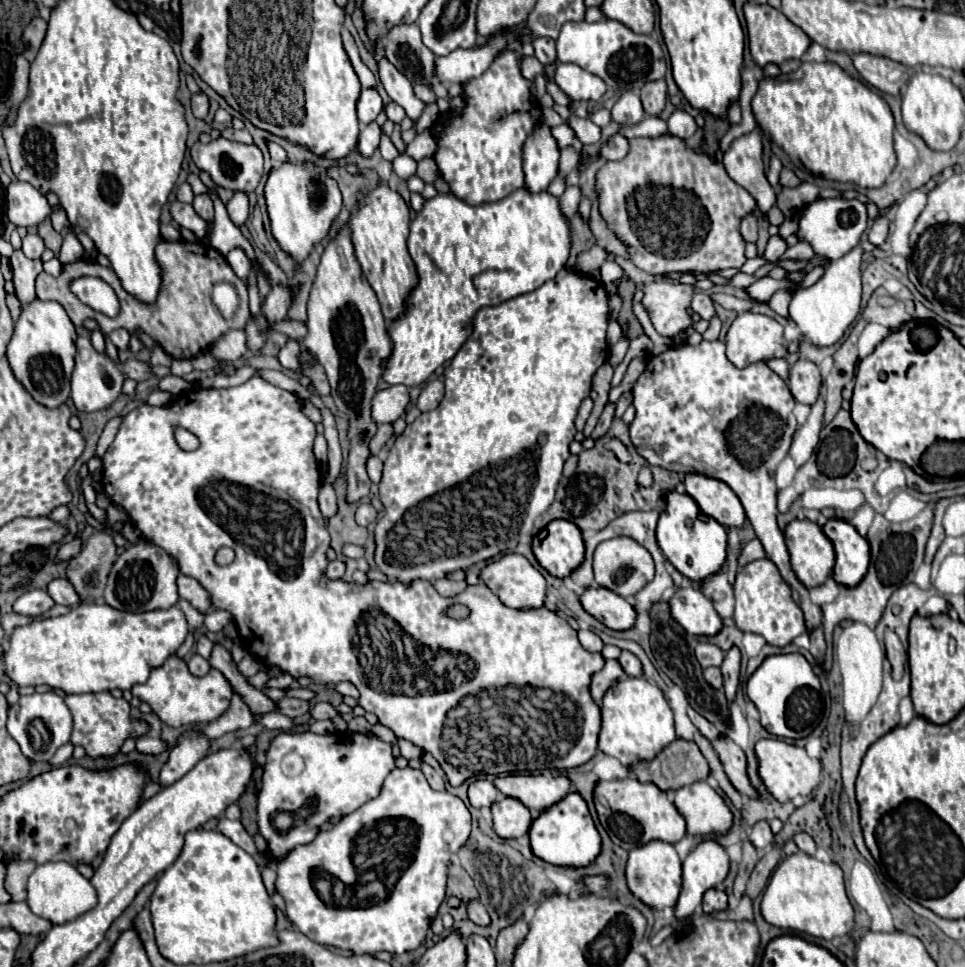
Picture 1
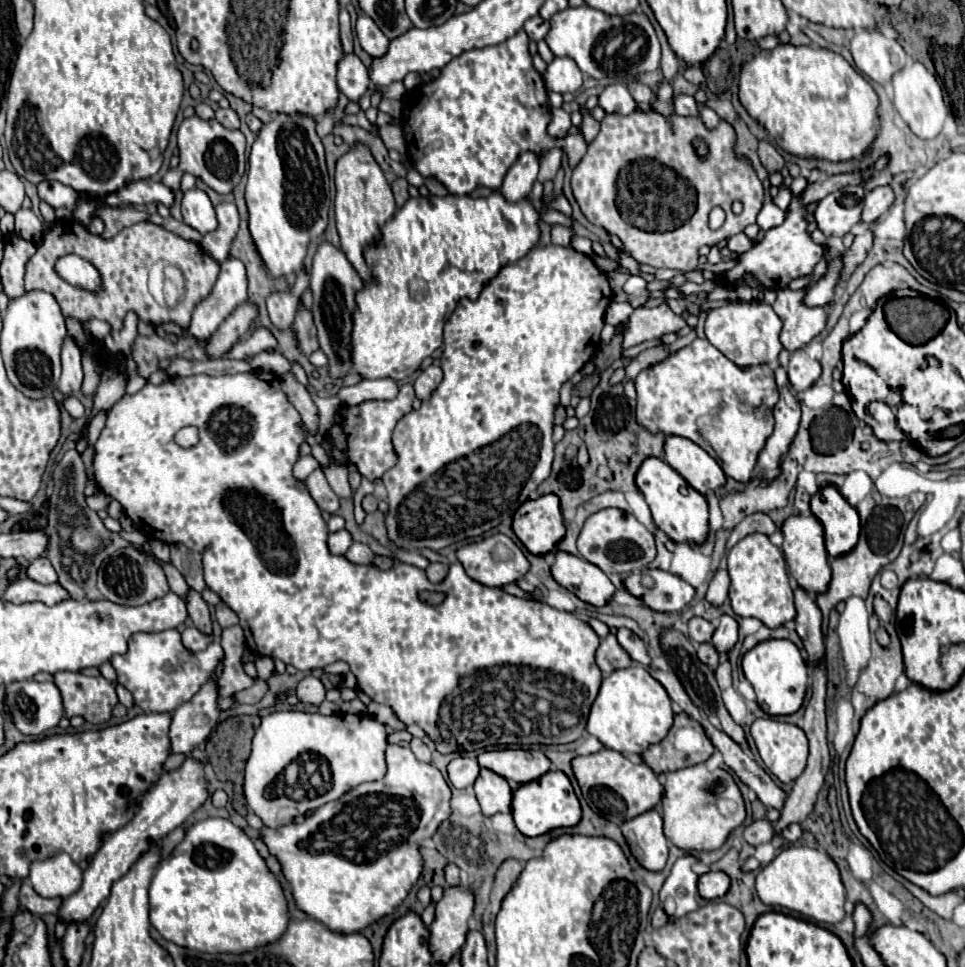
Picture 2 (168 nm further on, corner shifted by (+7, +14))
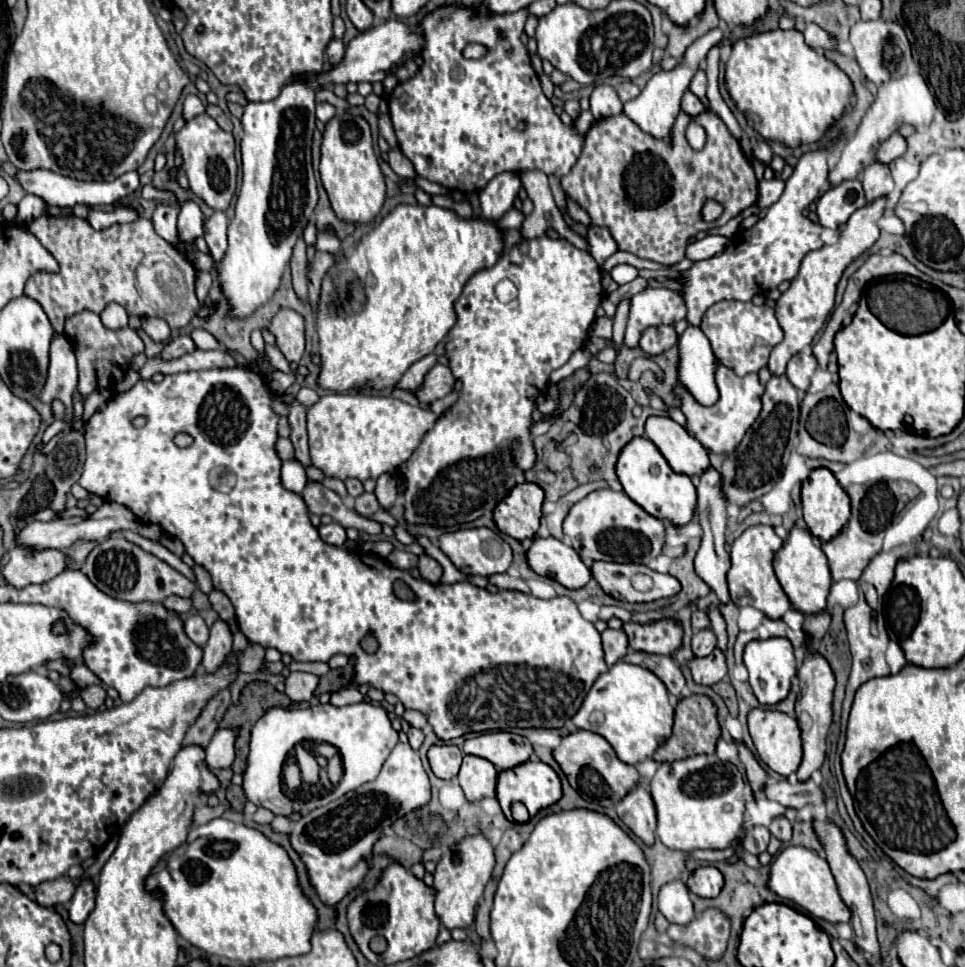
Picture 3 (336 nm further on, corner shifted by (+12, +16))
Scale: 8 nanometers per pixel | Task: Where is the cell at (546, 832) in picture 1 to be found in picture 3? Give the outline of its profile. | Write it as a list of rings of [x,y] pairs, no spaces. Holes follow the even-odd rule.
[[[528,760],[508,772],[500,772],[496,780],[496,798],[502,812],[512,820],[510,804],[526,804],[530,816],[536,816],[542,808],[558,802],[562,796],[562,786],[558,774],[544,762]]]

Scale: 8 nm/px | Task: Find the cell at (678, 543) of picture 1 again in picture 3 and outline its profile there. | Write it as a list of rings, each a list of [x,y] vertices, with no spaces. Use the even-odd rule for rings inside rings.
[[[636,436],[636,440],[630,440],[618,456],[616,462],[616,476],[624,488],[624,492],[640,504],[648,514],[670,520],[676,526],[686,526],[696,508],[696,488],[692,484],[692,478],[686,474],[674,472],[666,458],[660,454],[660,450],[644,436]]]

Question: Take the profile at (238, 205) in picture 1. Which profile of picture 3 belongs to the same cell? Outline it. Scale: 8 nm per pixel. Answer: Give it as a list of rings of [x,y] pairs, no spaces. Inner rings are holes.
[[[214,212],[204,222],[204,238],[216,260],[220,260],[226,252],[226,228],[228,228],[228,218],[224,212]]]

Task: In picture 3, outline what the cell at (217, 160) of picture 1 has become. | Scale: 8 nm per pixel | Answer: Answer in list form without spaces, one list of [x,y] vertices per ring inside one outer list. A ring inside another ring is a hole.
[[[198,114],[176,132],[176,150],[182,156],[182,170],[190,180],[190,190],[198,198],[206,198],[204,204],[212,210],[228,210],[230,200],[236,192],[236,158],[234,158],[234,136],[224,132],[208,114]],[[210,170],[210,180],[208,180]]]

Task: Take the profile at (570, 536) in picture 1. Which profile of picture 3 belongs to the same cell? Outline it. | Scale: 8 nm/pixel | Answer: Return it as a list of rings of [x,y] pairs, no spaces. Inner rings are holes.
[[[530,482],[516,484],[516,488],[512,488],[492,512],[498,530],[516,540],[532,538],[540,524],[542,502],[544,492],[540,486]]]

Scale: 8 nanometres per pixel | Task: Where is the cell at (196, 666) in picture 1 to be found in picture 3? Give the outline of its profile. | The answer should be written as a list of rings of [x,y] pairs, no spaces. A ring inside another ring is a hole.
[[[192,614],[190,618],[186,618],[184,628],[186,628],[186,634],[190,636],[190,640],[194,640],[198,646],[204,646],[208,642],[208,626],[200,614]]]

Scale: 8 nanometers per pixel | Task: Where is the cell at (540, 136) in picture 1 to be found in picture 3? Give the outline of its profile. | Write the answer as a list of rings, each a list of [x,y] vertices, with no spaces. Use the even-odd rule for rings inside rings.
[[[504,172],[498,174],[482,192],[480,192],[480,204],[482,204],[482,216],[486,220],[500,220],[514,204],[514,198],[520,190],[520,178],[518,174]]]

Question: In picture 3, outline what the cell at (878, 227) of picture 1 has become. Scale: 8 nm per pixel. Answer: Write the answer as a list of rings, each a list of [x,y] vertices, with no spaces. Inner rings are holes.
[[[872,162],[864,172],[862,172],[862,186],[866,192],[866,200],[874,202],[880,196],[888,196],[894,190],[894,180],[890,176],[888,164]]]

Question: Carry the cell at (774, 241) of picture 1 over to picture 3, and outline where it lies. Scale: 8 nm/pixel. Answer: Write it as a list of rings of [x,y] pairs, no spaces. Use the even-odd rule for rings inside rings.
[[[892,134],[880,148],[878,148],[878,154],[876,154],[876,160],[878,162],[884,162],[884,164],[890,164],[892,160],[900,158],[904,152],[906,152],[906,138],[902,138],[900,134]]]

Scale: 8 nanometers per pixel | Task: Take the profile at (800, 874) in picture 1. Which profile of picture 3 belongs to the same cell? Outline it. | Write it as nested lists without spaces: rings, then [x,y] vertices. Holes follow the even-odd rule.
[[[788,846],[788,848],[780,850],[780,854],[774,858],[774,862],[770,866],[768,886],[780,898],[792,900],[794,904],[798,904],[800,908],[804,908],[806,912],[810,912],[816,918],[822,918],[832,924],[850,922],[850,908],[844,904],[844,900],[838,894],[836,880],[830,872],[828,862],[804,846]]]

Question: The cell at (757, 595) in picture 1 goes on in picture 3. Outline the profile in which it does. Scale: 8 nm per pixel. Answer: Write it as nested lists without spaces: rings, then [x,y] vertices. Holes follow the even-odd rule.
[[[762,524],[746,528],[740,534],[740,538],[734,540],[732,550],[730,550],[730,570],[728,570],[728,590],[730,590],[730,598],[734,604],[754,606],[772,620],[782,618],[784,612],[792,608],[772,568],[772,558],[782,548],[782,544],[784,540],[774,532],[774,528],[762,526]]]

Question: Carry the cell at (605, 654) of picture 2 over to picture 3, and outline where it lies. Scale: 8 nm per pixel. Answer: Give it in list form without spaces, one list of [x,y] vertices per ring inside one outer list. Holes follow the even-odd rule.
[[[606,628],[602,632],[602,646],[606,654],[606,664],[612,666],[618,660],[622,660],[622,656],[628,652],[628,638],[624,636],[624,630]]]

